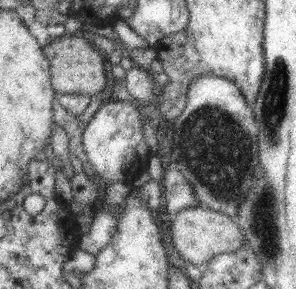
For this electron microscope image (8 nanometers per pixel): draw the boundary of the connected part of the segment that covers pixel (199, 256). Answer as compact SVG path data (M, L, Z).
M202 205L180 209L171 224L172 241L182 260L200 266L208 263L214 255L238 251L245 242L245 235L232 218L220 211Z

